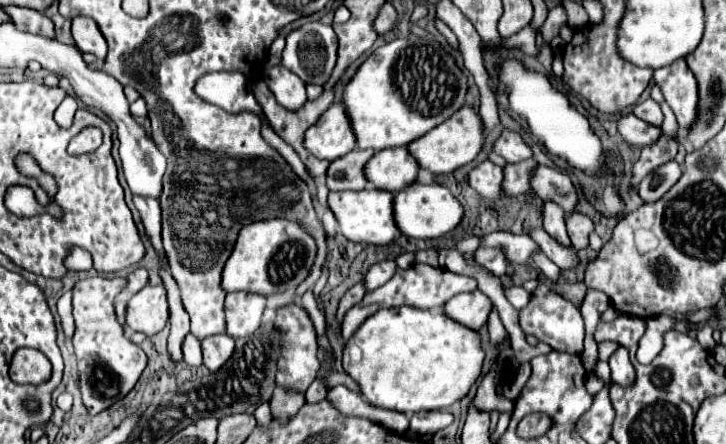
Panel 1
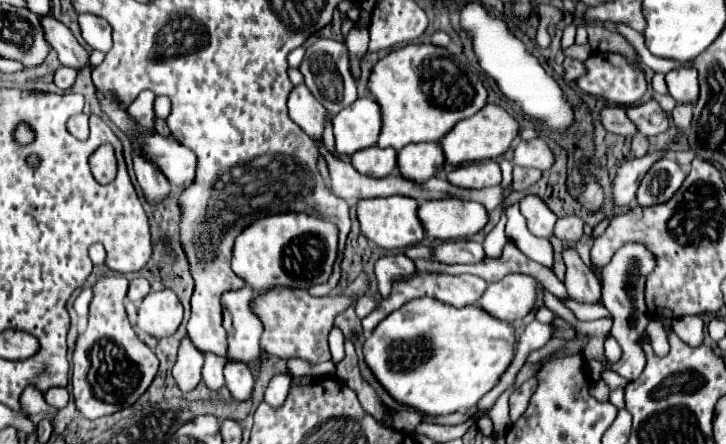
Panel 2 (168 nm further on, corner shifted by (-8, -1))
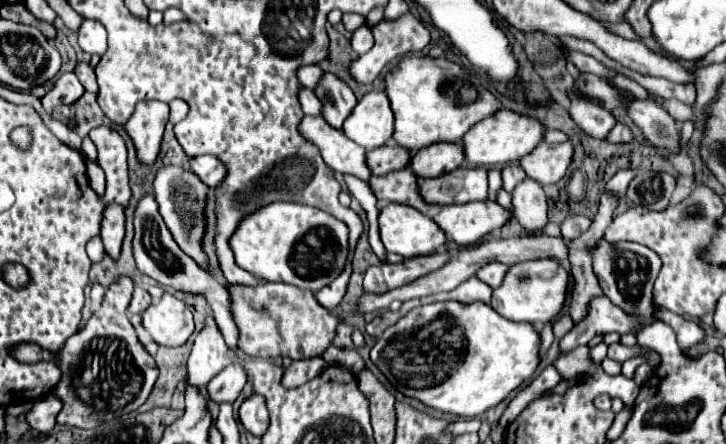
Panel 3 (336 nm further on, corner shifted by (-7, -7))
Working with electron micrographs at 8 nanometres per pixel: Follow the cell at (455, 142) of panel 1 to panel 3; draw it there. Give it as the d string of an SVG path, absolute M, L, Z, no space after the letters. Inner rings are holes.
M500 109L494 115L478 121L464 137L462 137L462 147L464 147L464 157L468 165L476 167L502 167L506 163L518 161L522 155L530 153L534 145L542 141L544 127L530 117L518 115L508 109Z

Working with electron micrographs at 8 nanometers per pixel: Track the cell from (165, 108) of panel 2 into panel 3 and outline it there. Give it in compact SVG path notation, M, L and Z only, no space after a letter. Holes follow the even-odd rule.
M174 99L174 101L170 103L170 123L172 123L172 125L178 123L178 121L182 121L182 119L186 117L186 113L188 113L188 105L186 105L184 101Z

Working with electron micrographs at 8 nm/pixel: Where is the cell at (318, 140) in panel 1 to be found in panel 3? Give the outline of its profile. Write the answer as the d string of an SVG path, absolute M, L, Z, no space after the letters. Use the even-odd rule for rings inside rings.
M384 91L366 93L344 121L342 131L364 149L386 145L394 133L394 115Z

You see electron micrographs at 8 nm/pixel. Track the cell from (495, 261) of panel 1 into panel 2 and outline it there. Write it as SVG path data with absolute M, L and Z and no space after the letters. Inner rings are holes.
M445 241L433 247L431 259L439 263L479 263L485 257L477 241Z

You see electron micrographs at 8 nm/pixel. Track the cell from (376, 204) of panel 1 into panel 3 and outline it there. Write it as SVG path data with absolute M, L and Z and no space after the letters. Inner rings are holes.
M388 203L386 207L380 209L378 215L378 225L380 225L380 239L386 247L388 253L400 253L402 257L416 257L416 255L428 255L434 251L440 251L446 243L444 233L438 229L438 225L420 213L414 207L408 205L398 205L398 203Z

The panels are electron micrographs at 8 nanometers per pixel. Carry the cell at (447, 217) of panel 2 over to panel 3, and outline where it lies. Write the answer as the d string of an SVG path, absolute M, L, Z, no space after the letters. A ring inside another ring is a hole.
M474 201L464 205L448 205L434 217L434 223L448 239L482 241L490 231L500 229L510 219L508 211L494 201Z

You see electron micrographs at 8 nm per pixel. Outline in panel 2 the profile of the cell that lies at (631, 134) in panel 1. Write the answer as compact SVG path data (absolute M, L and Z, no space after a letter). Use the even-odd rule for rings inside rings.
M605 105L601 109L599 117L601 117L603 127L611 133L617 133L617 135L635 135L637 133L635 125L625 115L625 109L619 105Z

